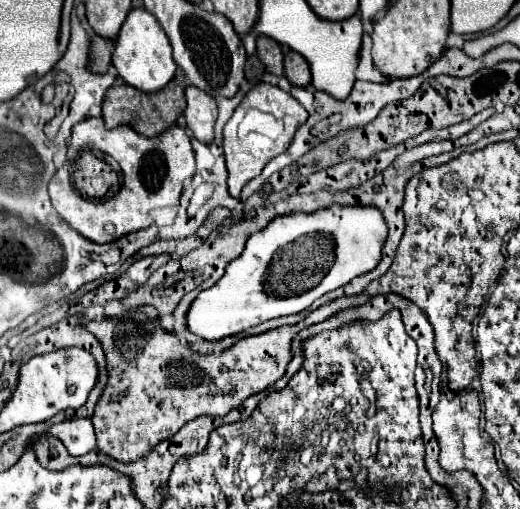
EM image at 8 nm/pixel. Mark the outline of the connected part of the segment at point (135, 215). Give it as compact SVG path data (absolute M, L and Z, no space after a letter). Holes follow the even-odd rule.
M88 117L82 123L76 123L72 127L72 139L68 145L68 159L66 163L56 171L56 175L50 181L50 199L58 215L74 227L80 235L94 243L110 243L116 241L128 233L146 229L154 223L150 217L152 209L160 207L178 207L180 205L180 193L184 179L192 177L196 171L196 159L194 149L190 145L190 139L184 129L178 125L168 127L164 133L156 137L144 137L136 133L134 129L120 125L114 129L106 129L102 117ZM96 147L114 157L124 173L124 185L122 191L116 195L116 199L106 201L92 201L78 195L70 181L70 165L80 149Z

